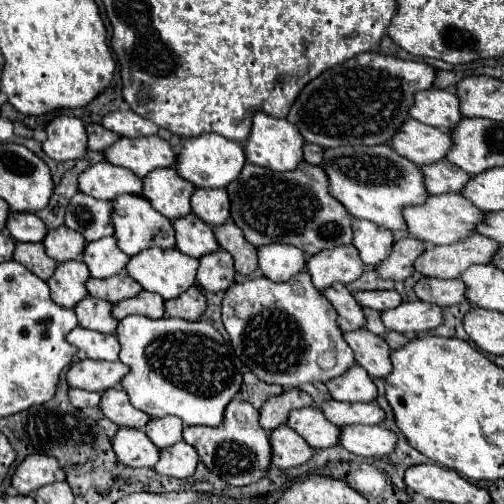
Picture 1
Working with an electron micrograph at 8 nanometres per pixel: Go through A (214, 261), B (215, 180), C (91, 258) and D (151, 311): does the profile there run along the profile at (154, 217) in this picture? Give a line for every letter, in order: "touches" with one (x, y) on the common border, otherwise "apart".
A: apart
B: apart
C: touches (120, 247)
D: apart

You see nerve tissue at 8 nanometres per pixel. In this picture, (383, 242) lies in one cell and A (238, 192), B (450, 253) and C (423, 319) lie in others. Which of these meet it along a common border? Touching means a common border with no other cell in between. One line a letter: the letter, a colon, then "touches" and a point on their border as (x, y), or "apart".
A: touches (352, 231)
B: apart
C: apart

